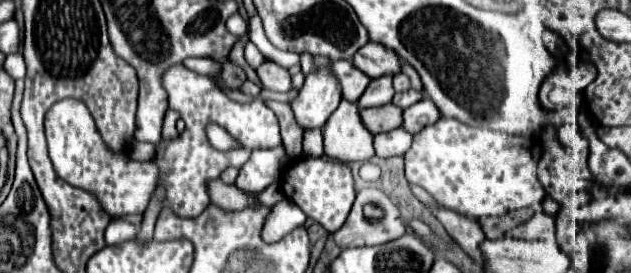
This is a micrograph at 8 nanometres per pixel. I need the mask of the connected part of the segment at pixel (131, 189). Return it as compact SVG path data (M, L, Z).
M63 99L57 101L45 115L45 135L49 157L57 175L73 187L89 191L105 209L109 217L125 213L143 213L155 191L159 169L153 161L133 161L125 151L113 151L101 139L95 121L83 101Z

